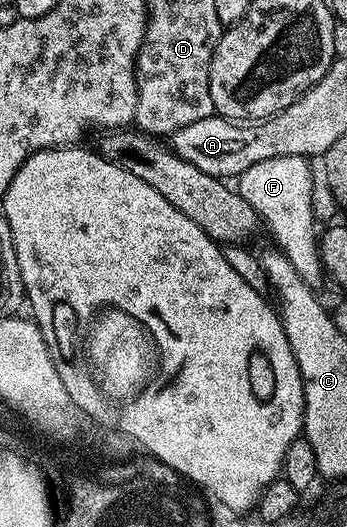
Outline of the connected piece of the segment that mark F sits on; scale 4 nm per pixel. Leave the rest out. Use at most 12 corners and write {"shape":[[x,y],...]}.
{"shape":[[279,154],[237,190],[296,275],[321,290],[309,160]]}

